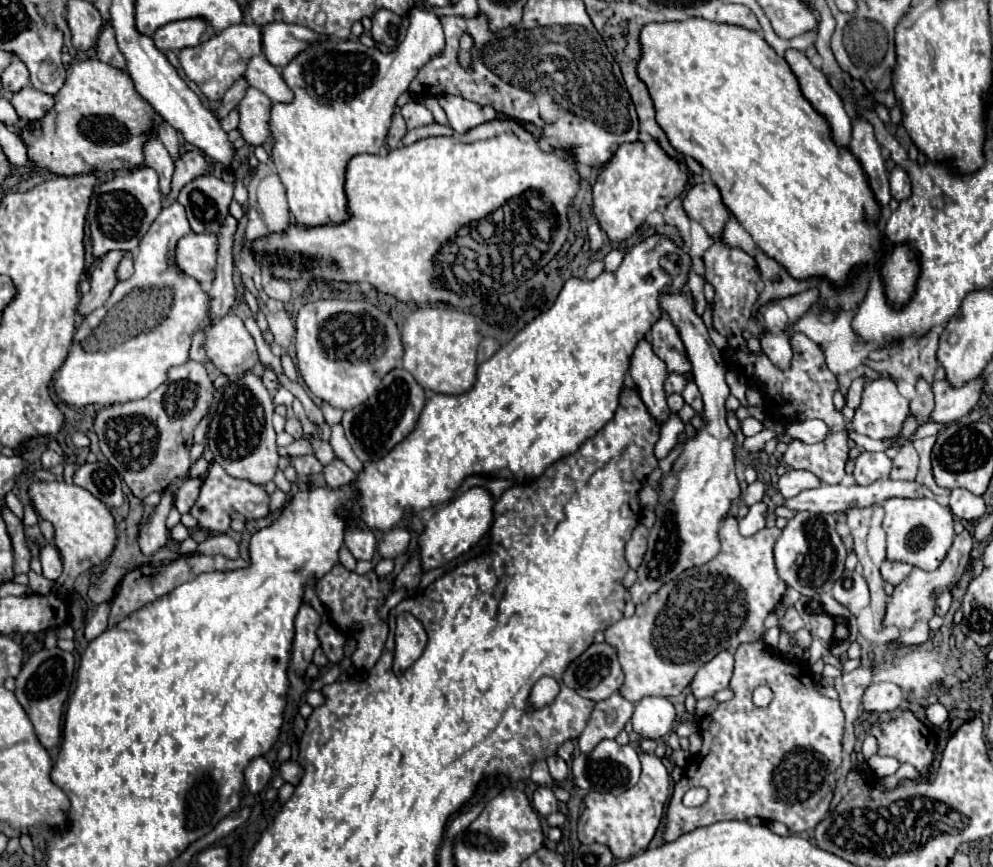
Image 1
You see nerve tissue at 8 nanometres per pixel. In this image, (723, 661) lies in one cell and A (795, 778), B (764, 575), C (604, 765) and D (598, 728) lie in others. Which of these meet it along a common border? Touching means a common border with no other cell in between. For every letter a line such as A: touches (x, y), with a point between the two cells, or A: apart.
A: touches (732, 669)
B: touches (708, 661)
C: apart
D: apart

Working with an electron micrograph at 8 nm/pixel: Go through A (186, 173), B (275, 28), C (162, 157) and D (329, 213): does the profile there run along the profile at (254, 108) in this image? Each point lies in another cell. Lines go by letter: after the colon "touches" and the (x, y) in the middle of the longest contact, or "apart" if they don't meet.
A: apart
B: apart
C: apart
D: touches (270, 125)

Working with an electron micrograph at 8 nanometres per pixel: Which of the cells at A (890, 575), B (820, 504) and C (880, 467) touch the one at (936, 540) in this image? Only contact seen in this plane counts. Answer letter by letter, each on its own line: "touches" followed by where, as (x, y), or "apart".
A: touches (900, 561)
B: touches (901, 497)
C: apart

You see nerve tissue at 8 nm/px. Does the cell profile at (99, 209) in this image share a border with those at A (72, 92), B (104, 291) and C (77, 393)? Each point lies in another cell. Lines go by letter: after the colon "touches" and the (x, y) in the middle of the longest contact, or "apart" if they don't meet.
A: touches (135, 169)
B: touches (112, 251)
C: touches (148, 230)

